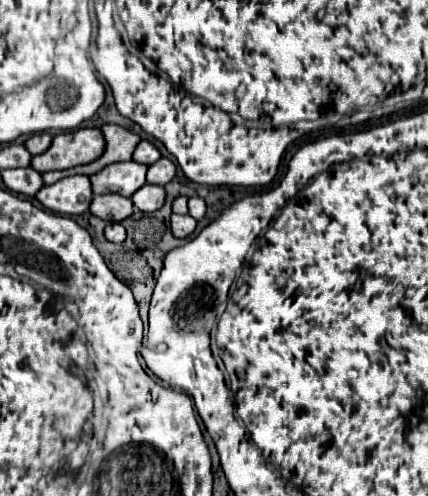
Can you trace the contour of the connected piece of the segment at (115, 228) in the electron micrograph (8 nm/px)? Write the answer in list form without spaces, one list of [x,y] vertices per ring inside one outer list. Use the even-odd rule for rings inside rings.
[[[112,223],[104,229],[104,235],[110,243],[122,243],[126,239],[126,229],[120,223]]]

